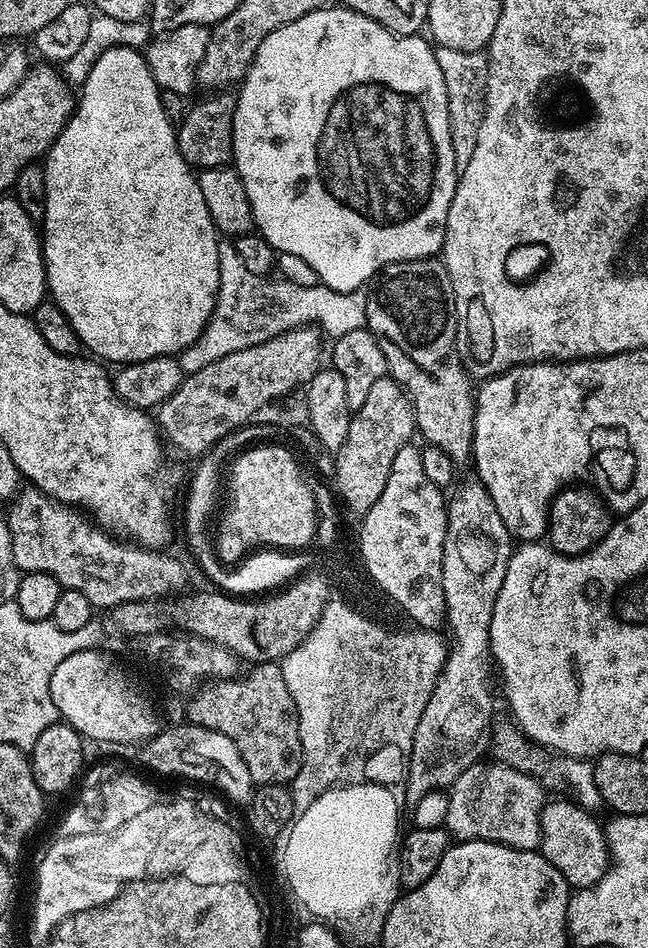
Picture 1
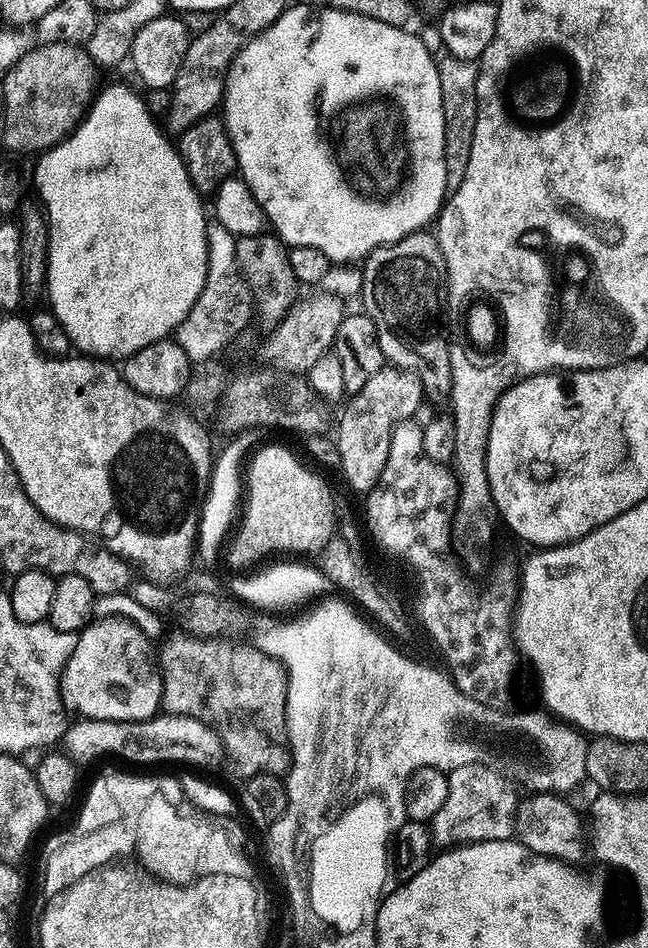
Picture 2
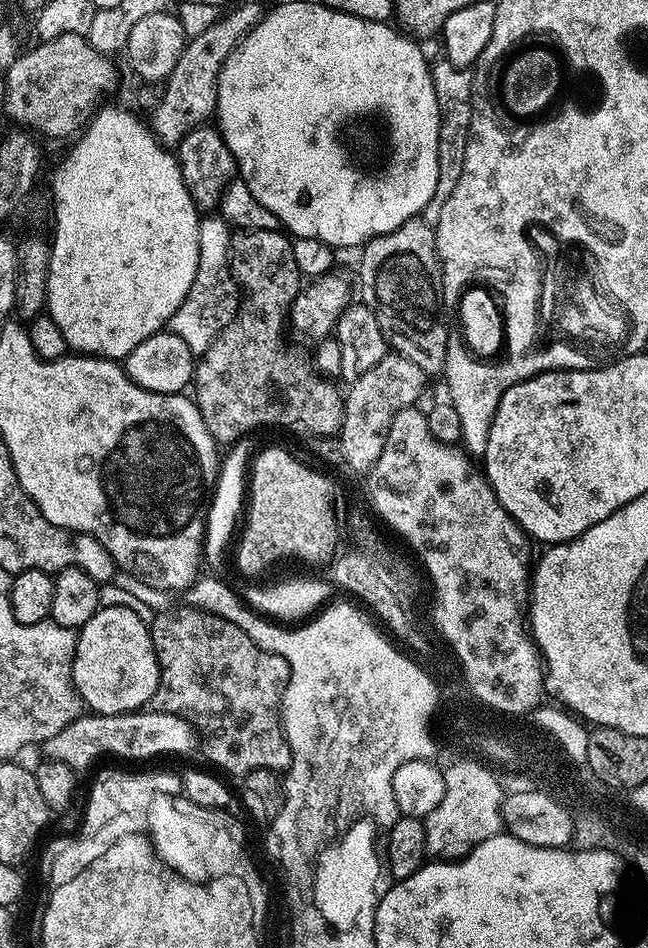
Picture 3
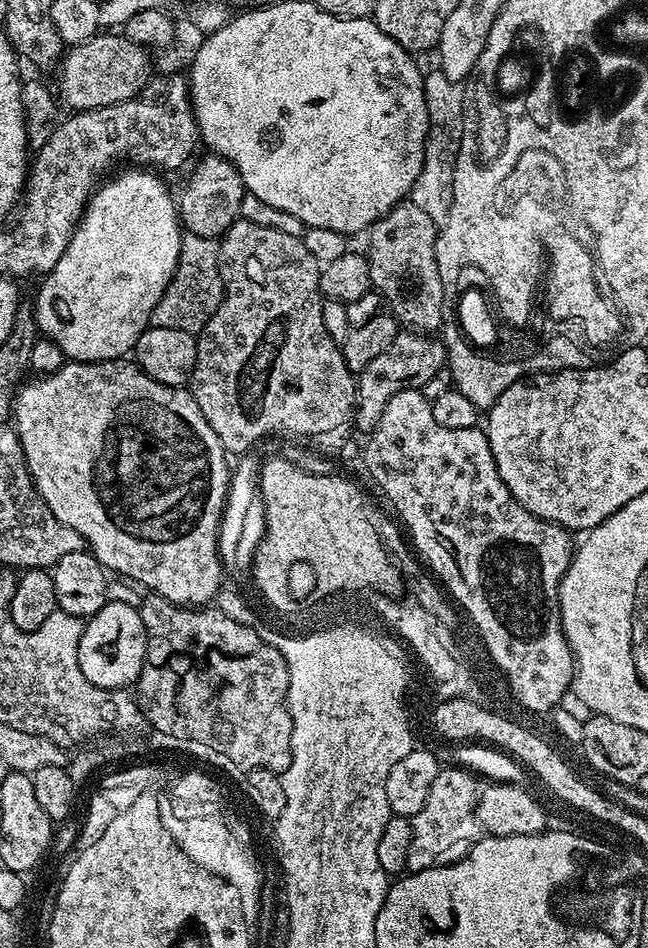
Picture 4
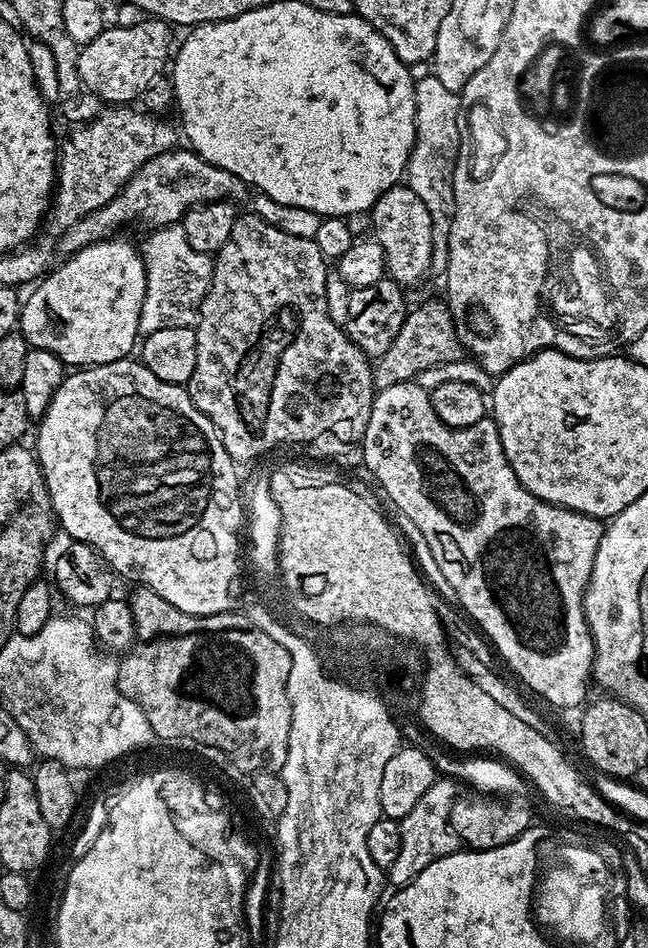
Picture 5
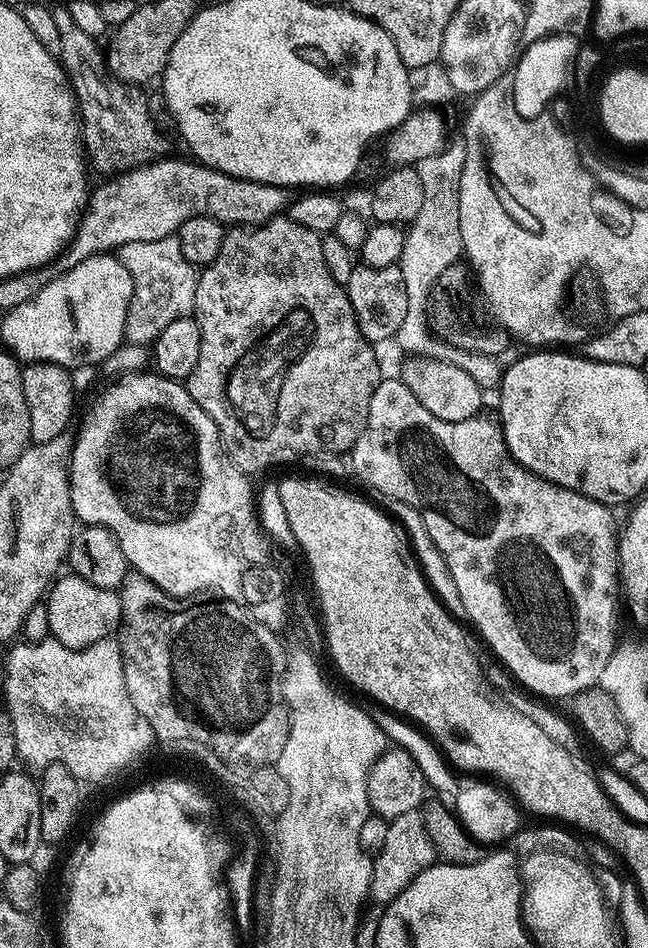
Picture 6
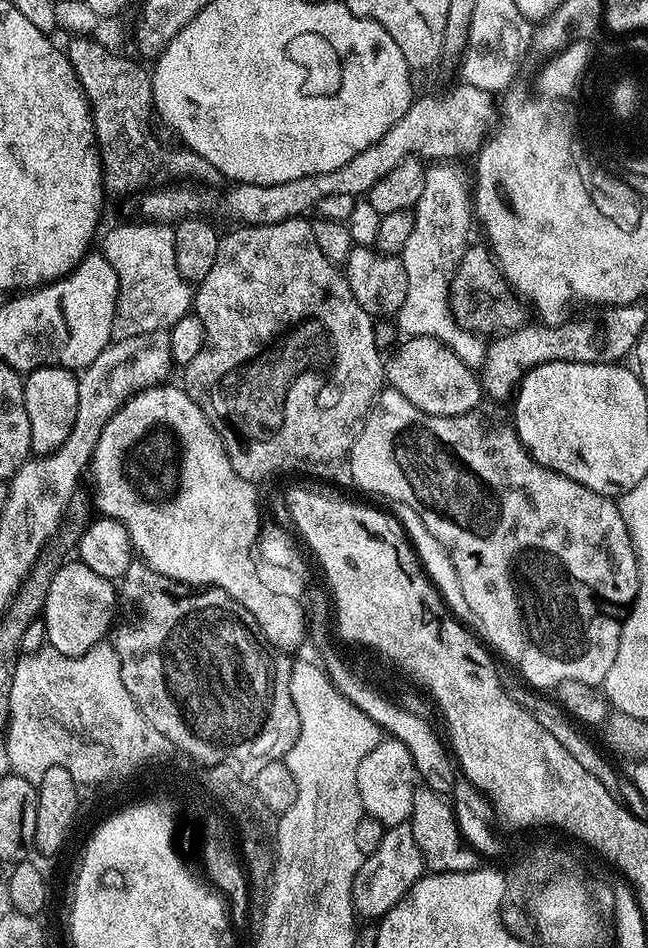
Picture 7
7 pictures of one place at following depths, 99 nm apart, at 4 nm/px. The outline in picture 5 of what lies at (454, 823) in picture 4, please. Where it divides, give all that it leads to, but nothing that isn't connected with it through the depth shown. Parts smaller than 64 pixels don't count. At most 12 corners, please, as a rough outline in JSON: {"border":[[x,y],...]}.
{"border":[[438,778],[401,818],[389,885],[461,851],[450,826],[457,781]]}

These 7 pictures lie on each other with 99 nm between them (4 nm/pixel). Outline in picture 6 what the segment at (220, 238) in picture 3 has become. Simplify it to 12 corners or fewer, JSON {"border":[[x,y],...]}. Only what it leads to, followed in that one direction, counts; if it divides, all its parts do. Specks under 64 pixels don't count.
{"border":[[179,235],[126,242],[125,341],[152,341],[196,306]]}

